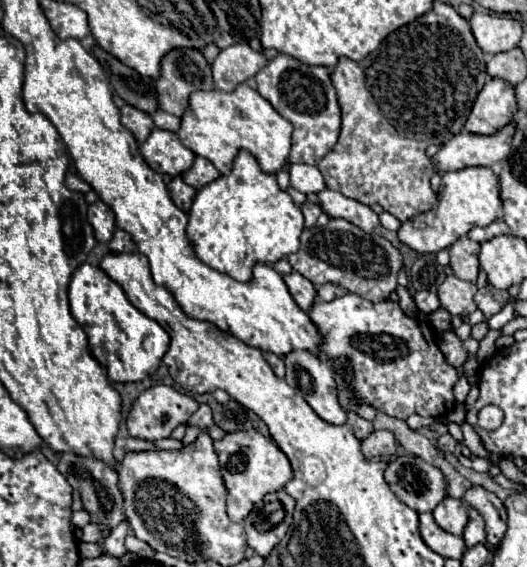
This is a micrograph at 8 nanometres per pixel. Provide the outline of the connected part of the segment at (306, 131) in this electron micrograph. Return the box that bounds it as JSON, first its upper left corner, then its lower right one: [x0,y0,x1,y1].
[258,54,340,164]

